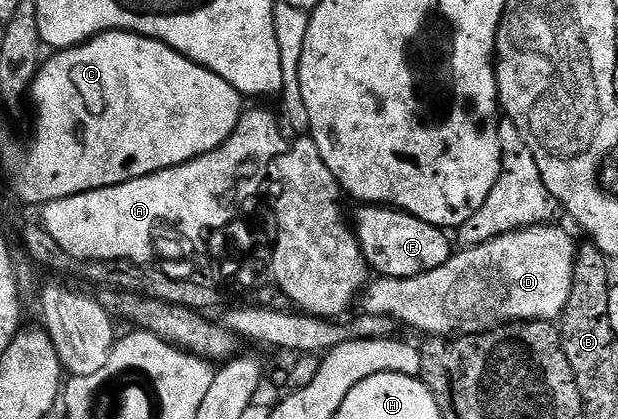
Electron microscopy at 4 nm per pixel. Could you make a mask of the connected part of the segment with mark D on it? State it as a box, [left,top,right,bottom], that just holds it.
[361,222,577,338]

